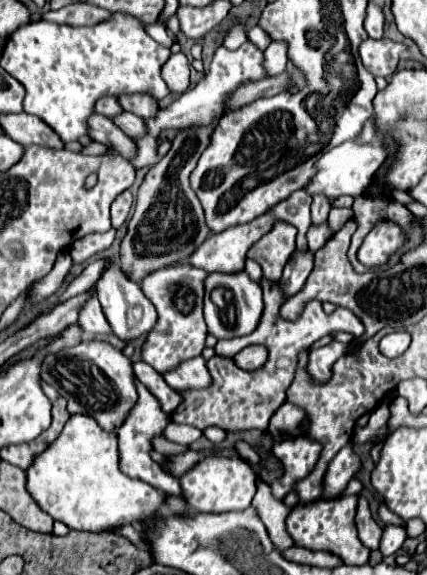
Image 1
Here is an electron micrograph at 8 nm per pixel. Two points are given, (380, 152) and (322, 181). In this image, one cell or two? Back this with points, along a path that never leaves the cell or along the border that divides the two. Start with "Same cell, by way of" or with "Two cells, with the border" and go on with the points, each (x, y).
Same cell, by way of (350, 163)

